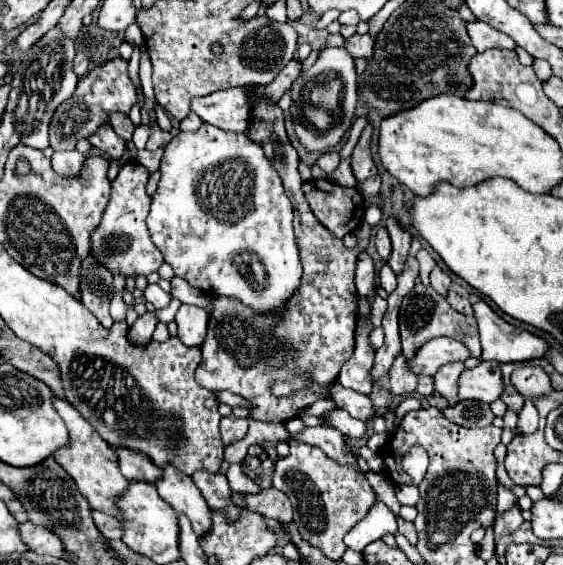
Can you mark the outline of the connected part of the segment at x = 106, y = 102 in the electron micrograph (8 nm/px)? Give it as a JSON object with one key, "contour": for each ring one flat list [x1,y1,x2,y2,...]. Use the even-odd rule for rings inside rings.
{"contour":[[121,57,109,59,103,65,93,67,85,77,79,79,77,89,69,101,63,101,55,111,55,117,49,125,49,145,53,151,75,149,77,141,91,137,101,125,109,123,111,113,129,115,131,107,137,103,137,89,127,73,127,61]]}

